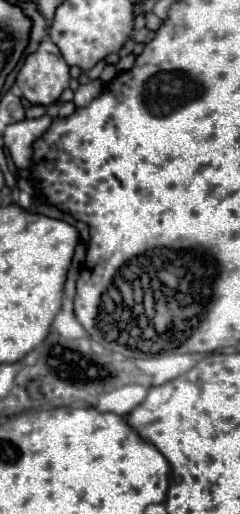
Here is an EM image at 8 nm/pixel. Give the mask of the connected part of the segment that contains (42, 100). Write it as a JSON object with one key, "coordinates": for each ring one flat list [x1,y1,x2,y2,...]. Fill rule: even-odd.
{"coordinates":[[44,39,38,51,24,59,16,83,22,89,22,95,34,105,48,107,58,101,70,83,70,73,58,47,50,39]]}

